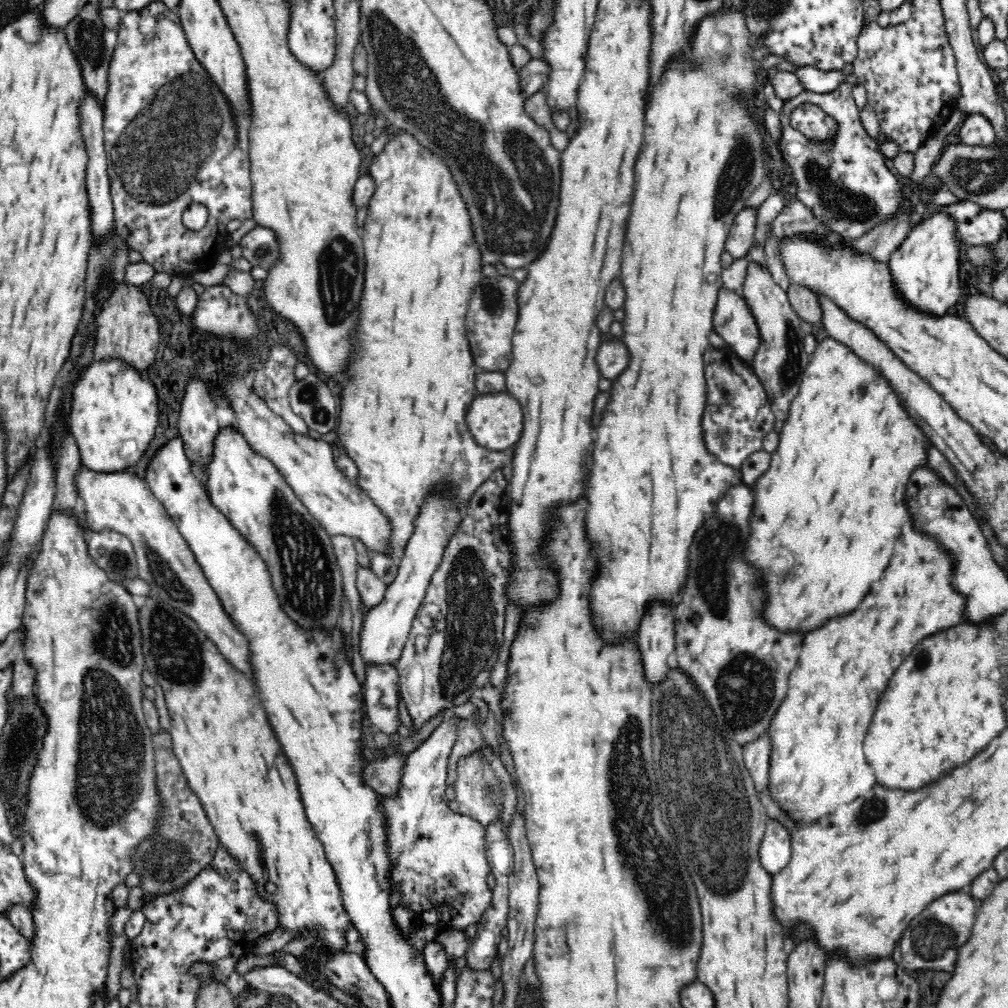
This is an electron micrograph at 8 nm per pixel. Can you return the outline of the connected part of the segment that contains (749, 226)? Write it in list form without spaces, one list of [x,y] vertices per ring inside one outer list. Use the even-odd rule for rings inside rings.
[[[742,209],[734,219],[725,242],[725,250],[734,259],[747,257],[755,238],[757,209]]]

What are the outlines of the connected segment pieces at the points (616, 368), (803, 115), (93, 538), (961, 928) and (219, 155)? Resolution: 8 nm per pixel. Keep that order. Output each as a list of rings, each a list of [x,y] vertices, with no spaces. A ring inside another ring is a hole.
[[[621,339],[600,343],[596,350],[596,367],[603,379],[614,381],[628,366],[628,349]]]
[[[804,103],[792,111],[790,124],[812,140],[828,140],[836,134],[836,122],[832,121],[832,117],[810,103]]]
[[[110,529],[93,530],[87,543],[93,561],[110,575],[108,579],[123,584],[139,577],[132,541],[124,534]]]
[[[967,890],[948,893],[932,901],[903,932],[899,947],[904,969],[951,973],[956,964],[955,950],[970,938],[978,907]]]
[[[160,1],[152,2],[140,10],[122,12],[120,24],[116,26],[117,44],[108,66],[108,90],[102,101],[103,105],[103,137],[104,151],[107,154],[108,179],[110,179],[110,194],[112,195],[113,214],[115,215],[115,230],[120,241],[124,241],[131,250],[137,250],[142,255],[142,261],[154,268],[156,273],[166,273],[171,277],[193,276],[204,269],[212,268],[217,263],[220,252],[227,250],[229,233],[226,226],[230,220],[244,221],[253,218],[253,200],[251,187],[251,160],[247,153],[245,138],[240,139],[240,131],[236,128],[232,111],[228,107],[226,97],[222,96],[216,83],[210,79],[203,65],[198,62],[190,49],[179,13],[170,11]],[[190,204],[202,204],[208,211],[208,222],[202,230],[190,230],[182,222],[182,213]]]

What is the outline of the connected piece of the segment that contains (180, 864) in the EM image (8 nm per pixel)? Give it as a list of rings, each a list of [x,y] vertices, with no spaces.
[[[169,731],[153,734],[157,795],[161,799],[154,834],[136,844],[132,850],[133,872],[140,879],[143,902],[152,902],[160,895],[182,890],[198,874],[212,866],[219,842],[202,804],[189,788],[183,770],[173,752]]]

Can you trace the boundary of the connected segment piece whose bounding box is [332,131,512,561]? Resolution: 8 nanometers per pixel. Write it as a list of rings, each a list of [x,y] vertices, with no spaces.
[[[410,133],[394,136],[384,146],[383,152],[371,158],[369,175],[374,181],[374,194],[367,205],[367,216],[360,233],[365,255],[365,280],[363,296],[360,298],[360,317],[355,329],[352,330],[352,352],[348,356],[346,368],[341,373],[340,382],[342,392],[340,397],[340,412],[336,431],[332,434],[336,441],[344,447],[356,467],[358,474],[355,485],[359,486],[374,505],[384,513],[391,527],[390,538],[386,542],[384,555],[392,560],[399,561],[410,537],[416,530],[416,517],[420,514],[421,506],[428,497],[444,497],[454,499],[458,509],[464,512],[474,493],[486,482],[498,469],[508,465],[512,460],[512,447],[503,451],[492,451],[481,447],[468,430],[466,413],[472,399],[478,395],[475,388],[475,376],[478,368],[472,357],[470,343],[466,334],[466,318],[468,316],[469,300],[483,277],[483,265],[478,243],[475,242],[472,221],[462,195],[458,192],[458,185],[454,181],[450,169],[444,165],[442,158],[428,149],[424,149]]]

